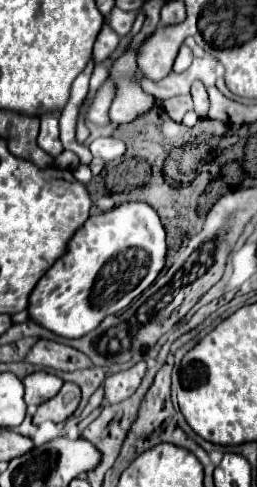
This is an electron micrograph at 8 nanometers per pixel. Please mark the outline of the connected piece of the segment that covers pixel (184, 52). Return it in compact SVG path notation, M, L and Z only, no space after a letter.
M183 44L181 50L179 50L179 54L177 54L177 60L175 60L173 72L183 72L183 70L187 70L187 68L191 66L191 60L193 60L193 54L191 54L191 50Z

